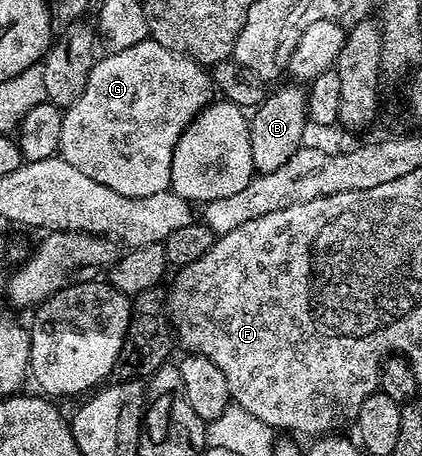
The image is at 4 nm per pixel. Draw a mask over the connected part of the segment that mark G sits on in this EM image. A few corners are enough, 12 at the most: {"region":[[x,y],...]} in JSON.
{"region":[[151,37],[93,64],[60,158],[125,197],[168,191],[210,72]]}

